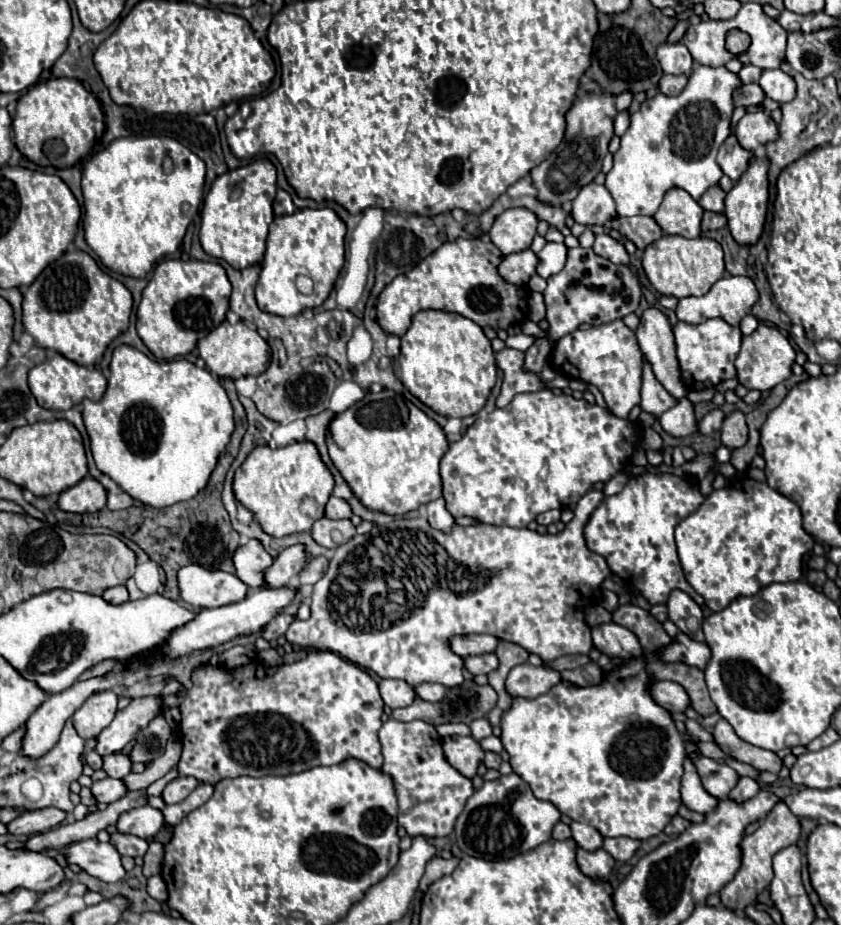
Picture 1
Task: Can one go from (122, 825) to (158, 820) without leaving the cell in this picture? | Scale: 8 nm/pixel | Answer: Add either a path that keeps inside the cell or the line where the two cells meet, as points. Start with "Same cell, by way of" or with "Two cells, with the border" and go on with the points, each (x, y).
Same cell, by way of (141, 815)

